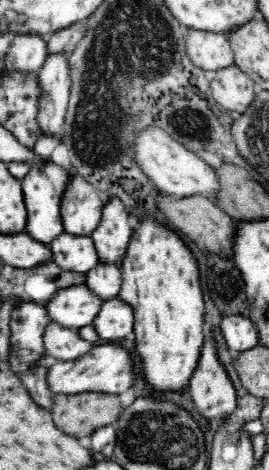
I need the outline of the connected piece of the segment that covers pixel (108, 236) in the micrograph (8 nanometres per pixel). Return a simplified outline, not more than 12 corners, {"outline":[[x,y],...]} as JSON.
{"outline":[[116,196],[90,237],[100,261],[120,265],[133,234]]}

